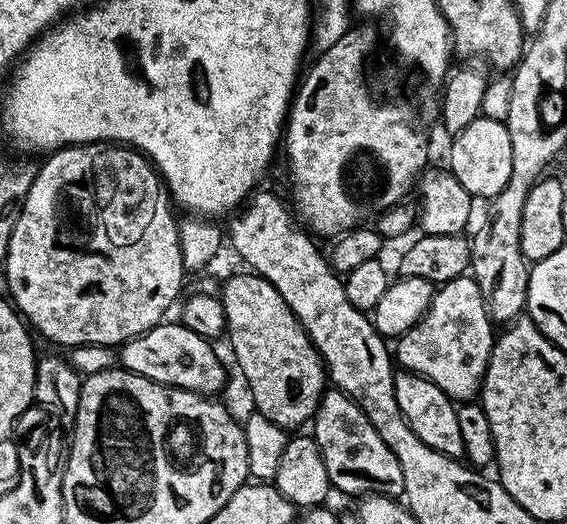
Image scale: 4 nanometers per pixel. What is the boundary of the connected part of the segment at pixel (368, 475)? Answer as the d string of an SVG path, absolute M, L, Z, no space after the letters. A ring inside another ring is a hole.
M326 391L321 397L317 414L311 421L311 435L317 441L330 485L345 496L404 497L403 470L399 458L391 454L387 442L379 438L379 430L371 426L367 414L346 392Z

